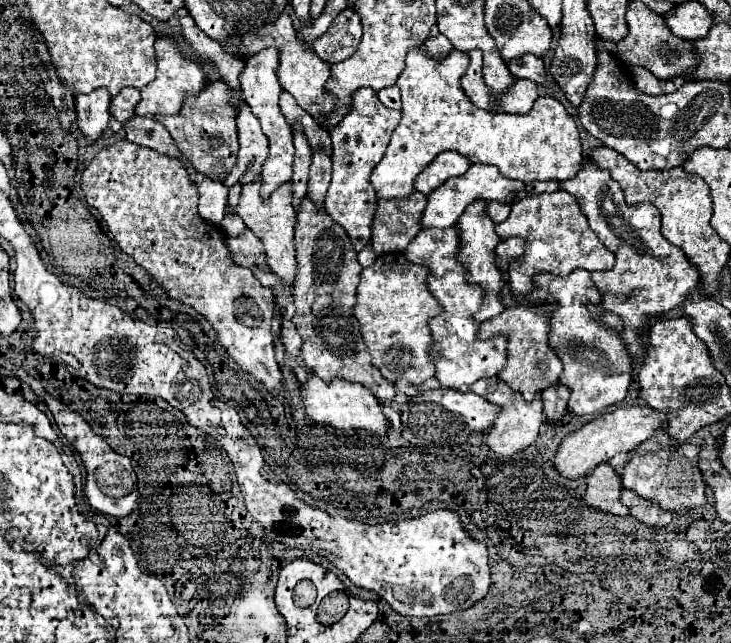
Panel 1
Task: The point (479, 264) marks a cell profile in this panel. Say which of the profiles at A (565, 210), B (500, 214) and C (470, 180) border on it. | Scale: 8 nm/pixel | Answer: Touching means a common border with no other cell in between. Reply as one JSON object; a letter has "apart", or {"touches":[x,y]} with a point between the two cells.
{"A":{"touches":[496,232]},"B":{"touches":[488,214]},"C":{"touches":[468,205]}}

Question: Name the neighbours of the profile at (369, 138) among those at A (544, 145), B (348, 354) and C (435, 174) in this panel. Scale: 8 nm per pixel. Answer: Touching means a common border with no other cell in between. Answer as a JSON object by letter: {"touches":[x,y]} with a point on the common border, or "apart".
{"A":{"touches":[383,155]},"B":{"touches":[342,229]},"C":"apart"}

